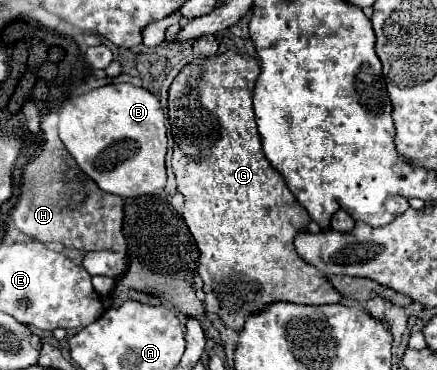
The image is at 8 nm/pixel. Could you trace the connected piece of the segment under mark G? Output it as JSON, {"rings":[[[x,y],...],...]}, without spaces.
{"rings":[[[225,52],[221,56],[195,58],[177,74],[169,88],[169,122],[175,140],[171,166],[177,178],[177,190],[185,196],[183,218],[199,248],[197,272],[203,278],[205,308],[235,332],[241,332],[249,312],[261,312],[261,308],[273,302],[311,306],[343,302],[343,296],[329,284],[329,278],[311,264],[305,264],[295,252],[293,238],[299,232],[307,232],[311,218],[295,200],[283,176],[263,156],[251,104],[259,72],[255,58]]]}

